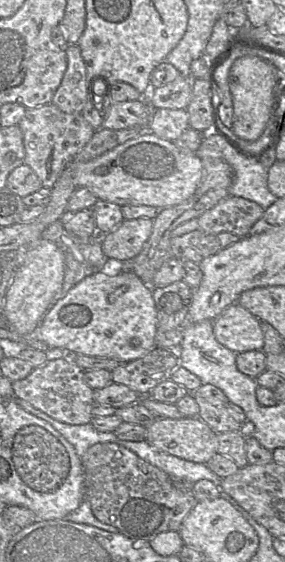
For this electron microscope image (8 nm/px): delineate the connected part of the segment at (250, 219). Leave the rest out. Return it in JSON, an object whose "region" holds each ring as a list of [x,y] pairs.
{"region":[[[229,195],[197,219],[204,233],[218,235],[225,232],[243,238],[249,235],[250,229],[263,212],[259,204]]]}

